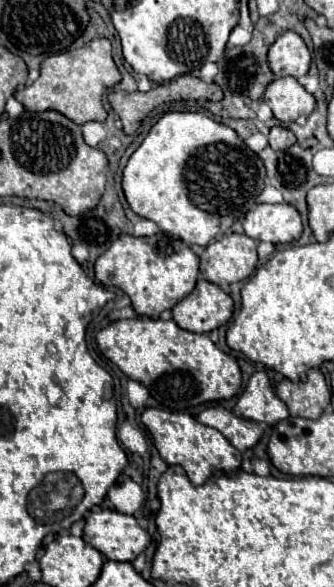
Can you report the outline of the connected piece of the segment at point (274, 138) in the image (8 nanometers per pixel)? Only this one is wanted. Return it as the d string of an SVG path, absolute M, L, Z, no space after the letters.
M271 127L269 147L275 151L283 151L295 143L295 135L287 127Z

